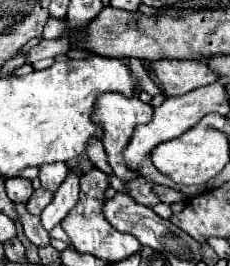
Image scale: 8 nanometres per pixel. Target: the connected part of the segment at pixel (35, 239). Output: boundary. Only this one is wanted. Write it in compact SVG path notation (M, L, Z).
M16 205L16 211L18 211L18 215L20 215L20 223L24 225L24 233L26 233L26 237L30 239L30 243L34 243L36 247L46 247L46 245L50 245L50 235L42 229L40 217L30 215L24 205Z

